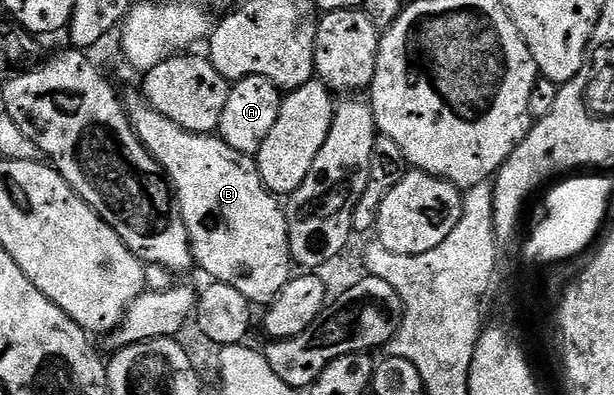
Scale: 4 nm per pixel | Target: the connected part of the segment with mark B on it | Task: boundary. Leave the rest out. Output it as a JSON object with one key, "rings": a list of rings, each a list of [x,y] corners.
{"rings":[[[141,91],[125,93],[124,103],[134,133],[168,177],[168,183],[176,197],[176,207],[182,213],[184,226],[190,235],[190,249],[195,265],[199,269],[202,267],[210,275],[211,281],[236,286],[236,290],[240,290],[240,294],[244,294],[251,305],[270,305],[292,279],[292,261],[286,209],[283,201],[264,186],[257,159],[240,154],[240,150],[232,150],[232,146],[228,146],[217,135],[201,136],[176,126],[176,122],[164,118],[164,114],[156,111]]]}

